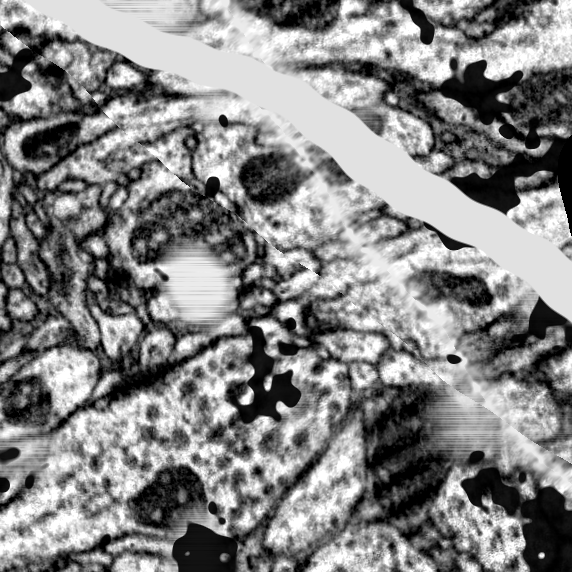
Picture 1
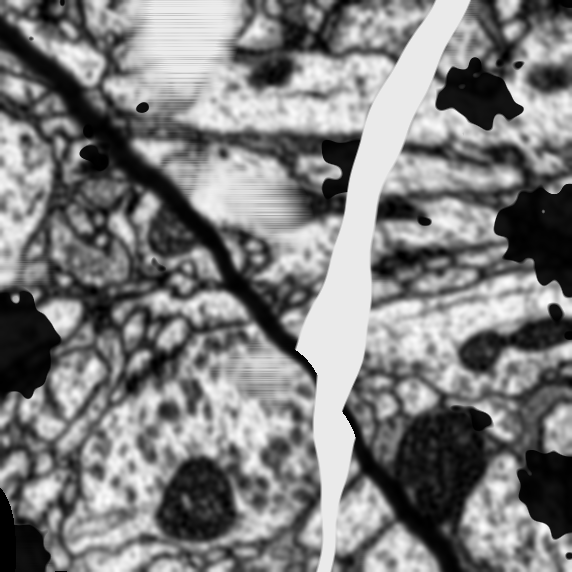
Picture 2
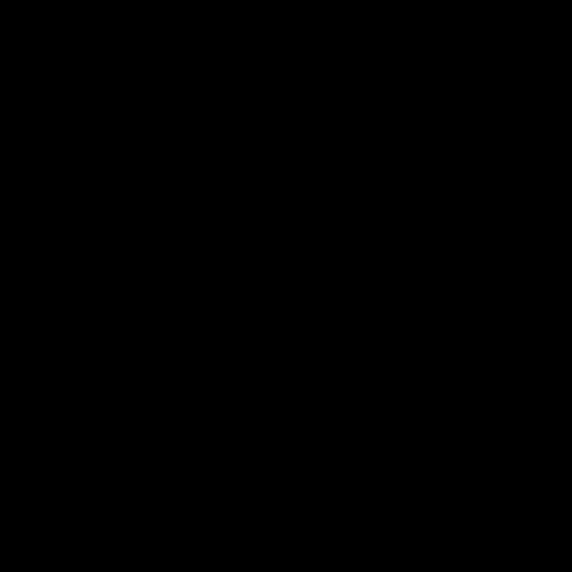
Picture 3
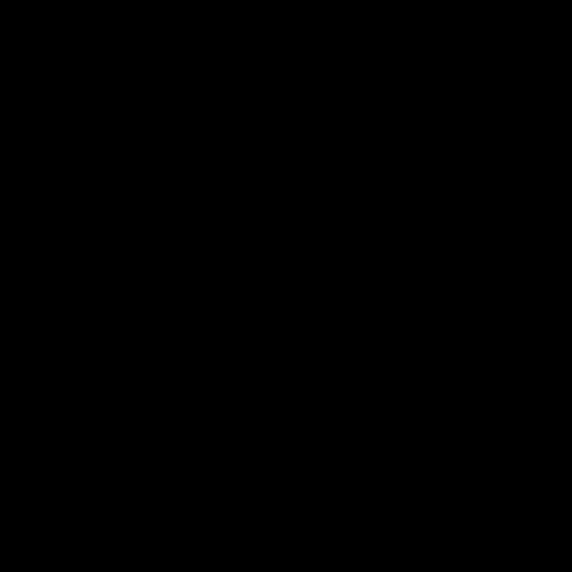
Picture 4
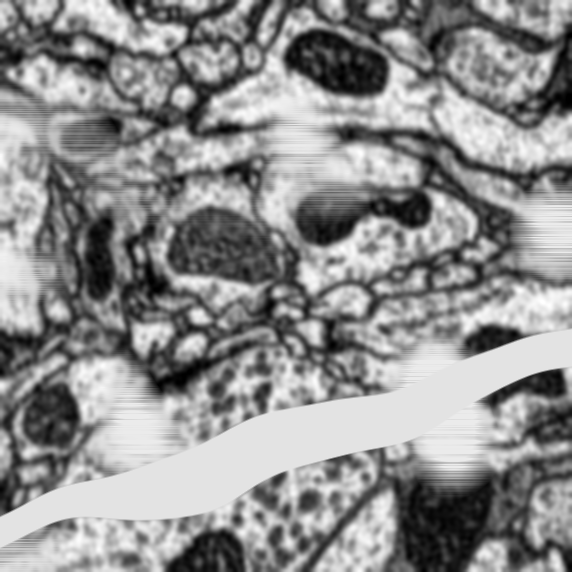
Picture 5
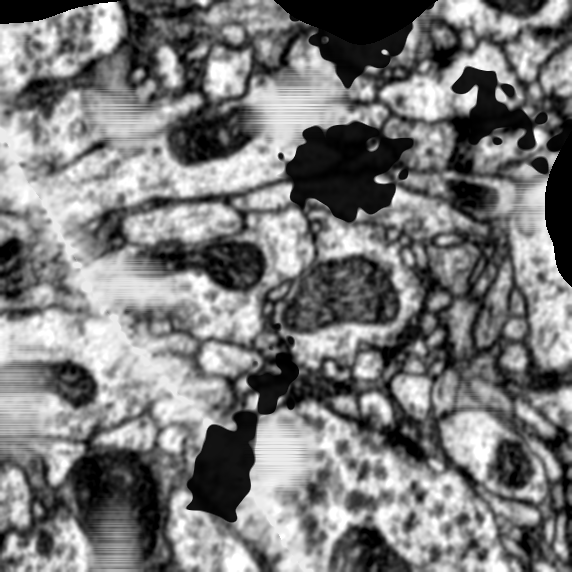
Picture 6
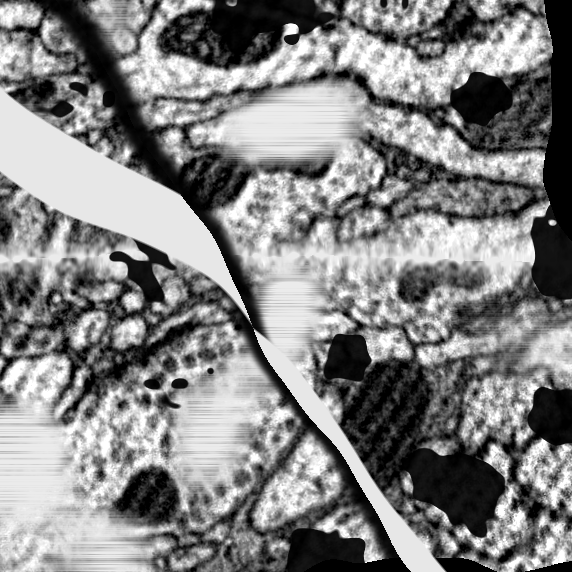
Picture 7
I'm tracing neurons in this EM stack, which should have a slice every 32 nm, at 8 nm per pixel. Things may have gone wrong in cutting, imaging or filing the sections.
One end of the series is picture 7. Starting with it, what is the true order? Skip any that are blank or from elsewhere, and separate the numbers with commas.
7, 5, 1, 6, 2

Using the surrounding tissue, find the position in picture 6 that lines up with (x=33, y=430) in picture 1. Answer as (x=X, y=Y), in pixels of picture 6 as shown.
(x=508, y=496)

